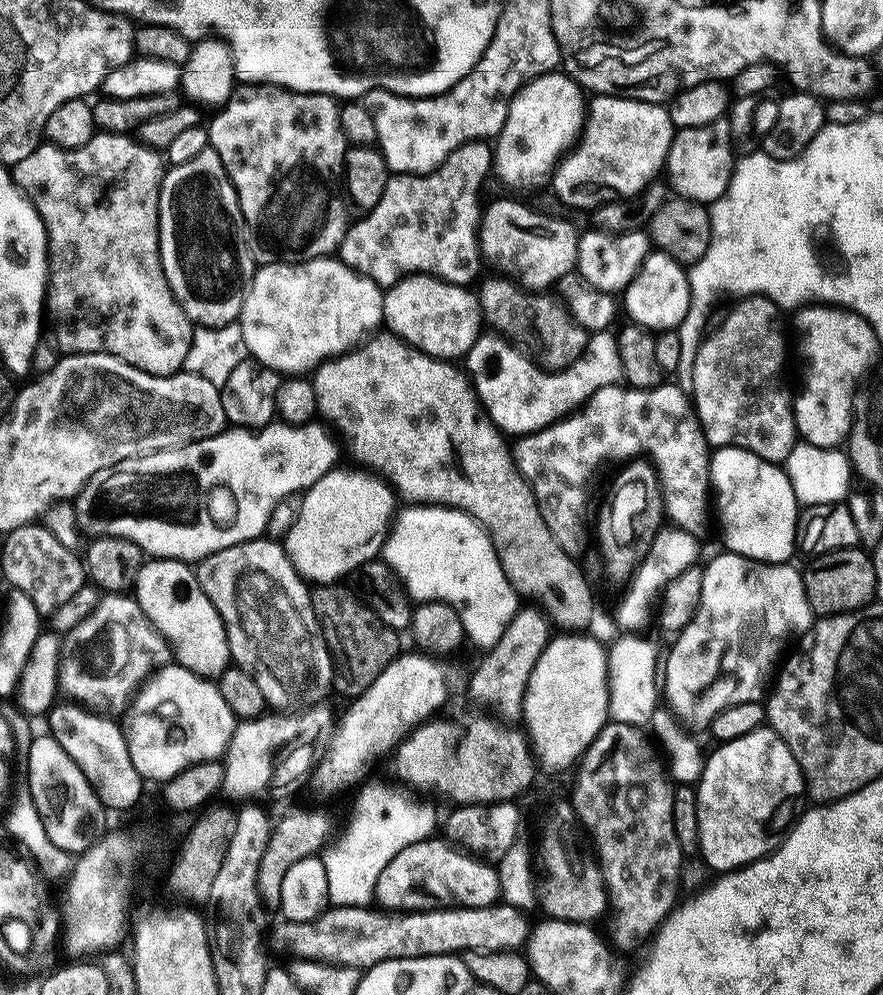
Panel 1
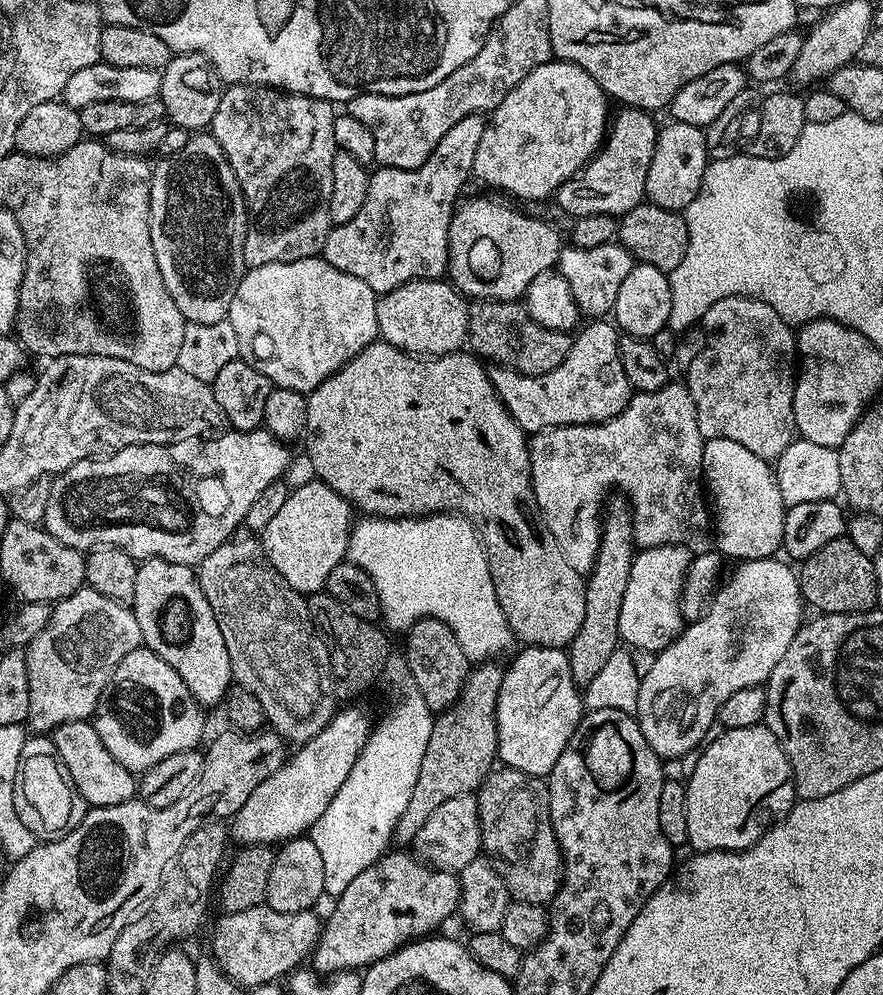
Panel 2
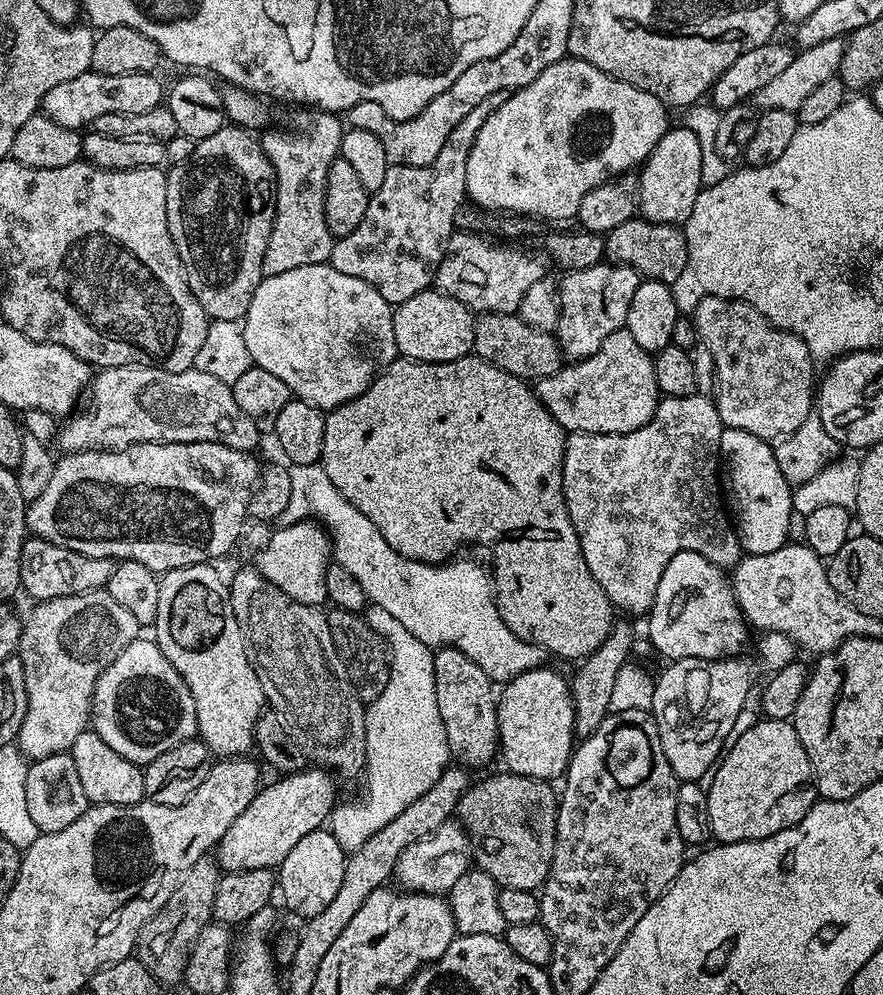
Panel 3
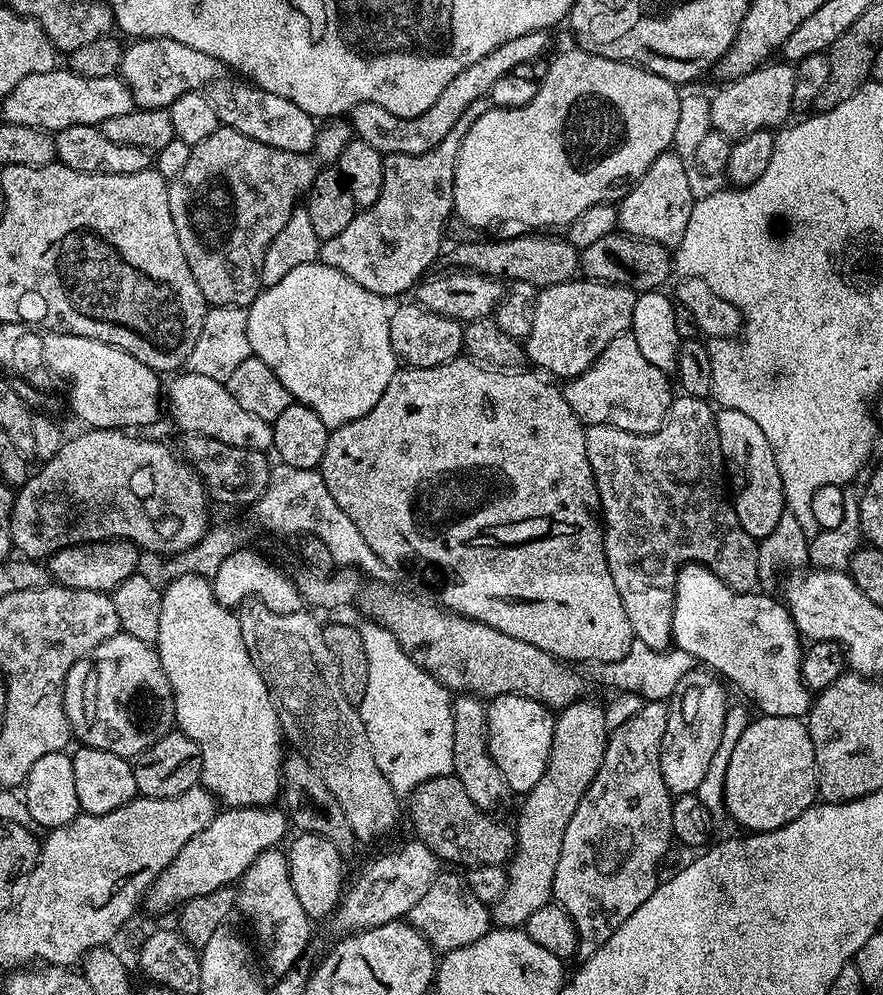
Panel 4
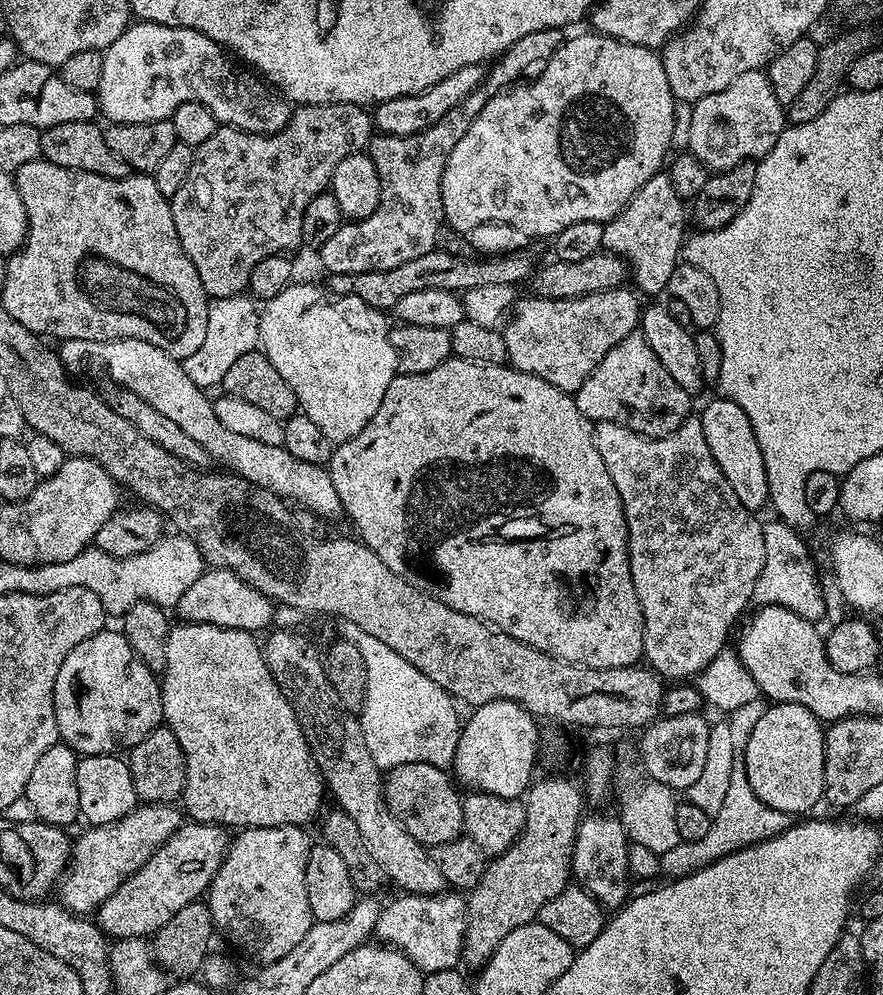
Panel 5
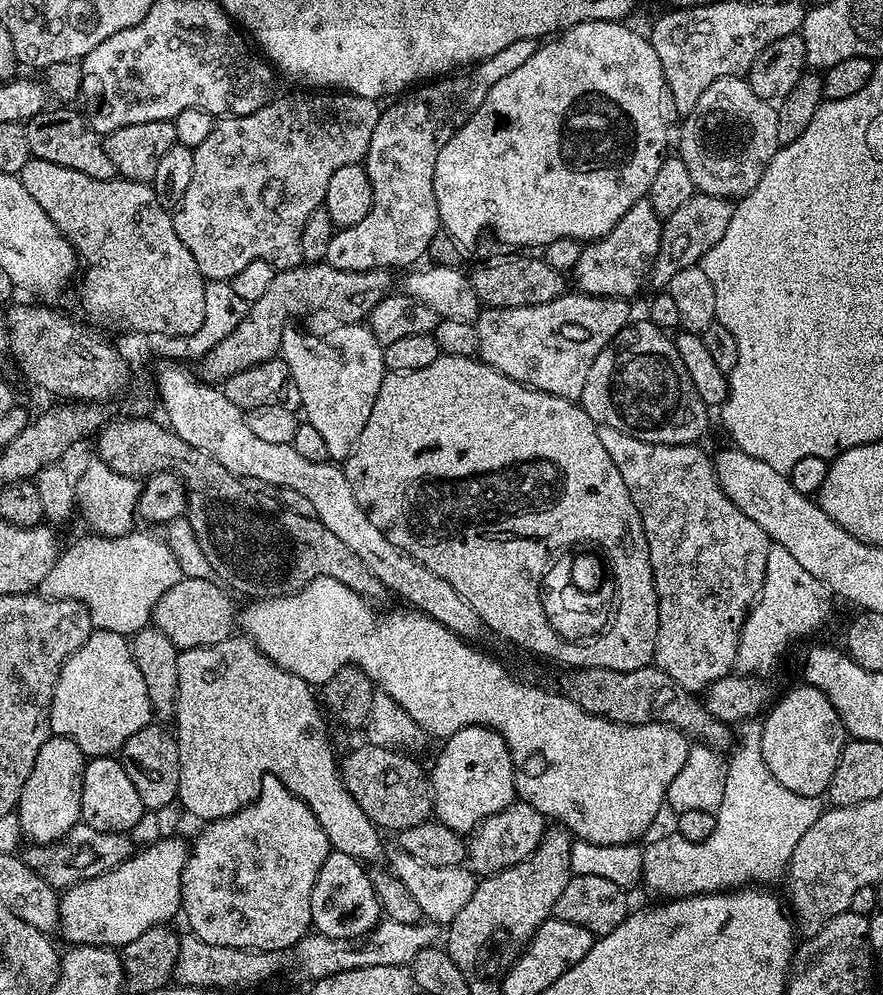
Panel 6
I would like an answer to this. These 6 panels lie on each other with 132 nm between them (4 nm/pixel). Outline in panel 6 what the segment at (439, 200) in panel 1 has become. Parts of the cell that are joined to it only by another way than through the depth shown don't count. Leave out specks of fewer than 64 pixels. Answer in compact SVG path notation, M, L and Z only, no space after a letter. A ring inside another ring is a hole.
M518 38L506 50L498 50L498 54L480 61L471 70L433 79L393 99L389 103L393 104L381 111L366 157L370 186L374 190L370 214L358 226L337 231L326 250L326 263L338 270L365 272L375 268L407 269L427 257L430 238L441 231L438 202L434 198L434 166L438 154L442 154L442 146L482 106L490 86L518 70L537 46L536 40Z

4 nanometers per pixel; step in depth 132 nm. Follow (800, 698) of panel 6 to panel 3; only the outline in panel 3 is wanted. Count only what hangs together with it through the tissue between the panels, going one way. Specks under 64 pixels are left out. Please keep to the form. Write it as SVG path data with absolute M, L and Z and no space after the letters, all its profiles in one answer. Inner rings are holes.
M757 719L756 724L750 726L750 730L746 730L746 734L731 741L722 759L715 765L711 780L712 785L707 785L706 788L710 806L710 826L713 837L721 844L765 840L766 837L789 827L797 819L798 812L792 809L792 804L788 800L793 800L800 810L807 810L814 803L812 767L806 758L802 742L798 742L798 734L786 720Z

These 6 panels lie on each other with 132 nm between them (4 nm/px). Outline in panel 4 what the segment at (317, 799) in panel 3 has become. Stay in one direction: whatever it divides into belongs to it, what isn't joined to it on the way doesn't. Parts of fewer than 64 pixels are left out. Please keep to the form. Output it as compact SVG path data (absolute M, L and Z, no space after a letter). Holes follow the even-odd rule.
M276 806L224 808L217 811L215 818L210 822L210 826L206 826L206 830L202 830L202 834L196 834L194 838L190 838L190 842L186 842L186 846L182 846L182 850L178 852L178 858L174 858L172 865L166 870L162 870L159 878L149 886L148 895L142 901L143 907L145 909L148 907L152 912L168 912L172 907L175 909L177 906L183 905L186 900L193 900L202 894L210 894L210 890L235 885L243 876L244 871L259 856L263 856L265 852L273 851L279 845L276 843L287 834L288 824L290 828L289 817Z

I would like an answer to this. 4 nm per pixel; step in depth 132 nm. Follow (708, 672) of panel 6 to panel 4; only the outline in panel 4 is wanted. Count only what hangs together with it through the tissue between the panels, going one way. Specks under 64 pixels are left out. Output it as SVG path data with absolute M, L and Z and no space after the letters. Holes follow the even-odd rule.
M677 395L668 408L664 425L657 432L651 432L645 436L626 430L618 430L614 426L593 424L586 431L586 454L590 460L590 470L596 483L596 492L600 495L598 511L602 517L604 553L610 570L610 578L614 578L614 587L618 590L618 598L622 598L622 606L626 606L626 618L630 618L632 635L635 639L641 640L646 646L650 646L656 651L665 651L672 644L672 588L676 585L676 575L685 564L705 564L711 572L720 575L727 582L729 588L736 592L750 592L757 587L760 580L758 541L750 534L746 534L746 530L742 530L742 522L738 522L738 514L732 509L732 501L724 485L726 465L720 453L716 412L707 399L699 400L693 396Z

